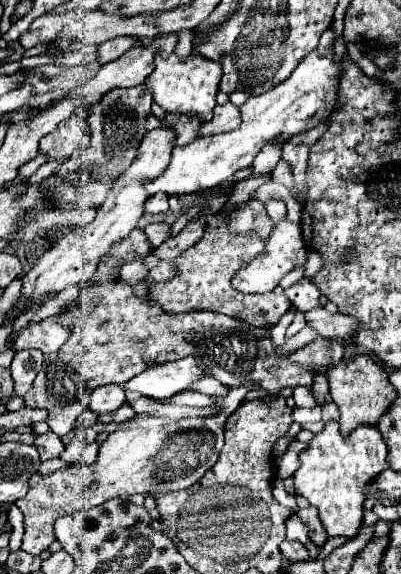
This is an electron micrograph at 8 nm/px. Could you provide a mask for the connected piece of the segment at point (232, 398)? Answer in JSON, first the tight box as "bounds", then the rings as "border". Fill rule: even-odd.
{"bounds":[16,387,246,555],"border":[[[232,387],[226,397],[216,397],[216,405],[222,413],[206,419],[158,419],[150,415],[136,415],[120,425],[100,445],[98,459],[92,465],[68,465],[50,475],[34,473],[30,477],[30,489],[26,497],[18,499],[16,505],[24,513],[24,539],[22,551],[40,555],[48,549],[54,537],[54,521],[70,511],[92,509],[114,497],[130,497],[134,493],[154,495],[182,491],[194,485],[218,459],[224,445],[224,423],[234,409],[242,403],[246,387]],[[190,433],[212,435],[212,437],[190,437]]]}

